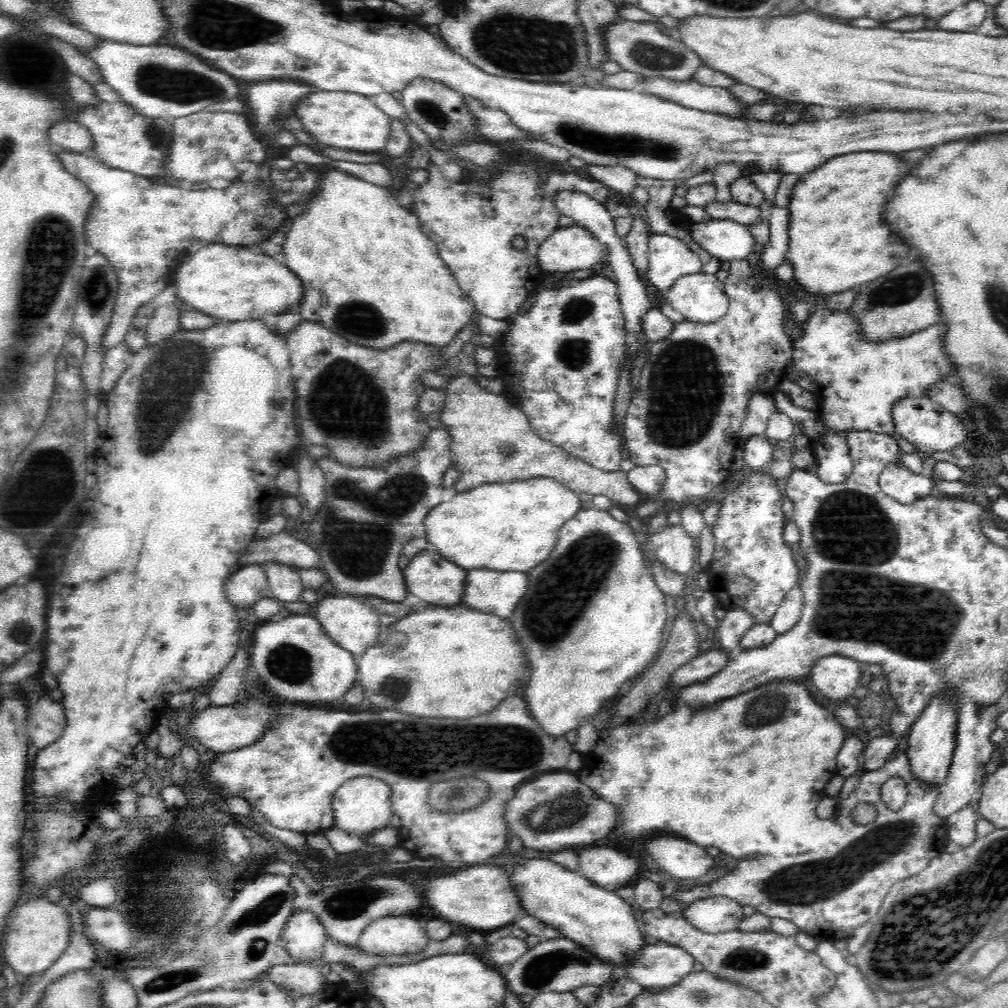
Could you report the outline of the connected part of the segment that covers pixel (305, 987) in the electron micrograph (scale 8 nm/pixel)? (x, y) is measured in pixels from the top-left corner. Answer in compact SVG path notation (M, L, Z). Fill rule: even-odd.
M292 962L270 968L266 978L280 986L285 986L287 990L306 996L306 994L319 993L318 990L324 986L325 975L326 970L318 964Z

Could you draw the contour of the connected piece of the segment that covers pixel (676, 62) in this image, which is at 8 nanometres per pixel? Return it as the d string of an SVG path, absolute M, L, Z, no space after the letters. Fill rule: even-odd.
M648 21L614 22L612 26L606 28L604 43L606 43L606 51L610 55L610 60L620 64L622 70L638 73L647 78L658 76L668 77L672 81L686 81L694 77L700 66L705 65L694 49L684 44L680 38L658 30L654 23Z

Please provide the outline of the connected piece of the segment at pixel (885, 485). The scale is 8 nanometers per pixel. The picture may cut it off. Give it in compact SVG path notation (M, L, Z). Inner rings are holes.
M890 463L879 476L882 492L902 504L912 504L930 496L932 481L928 472L917 474L909 471L902 463Z

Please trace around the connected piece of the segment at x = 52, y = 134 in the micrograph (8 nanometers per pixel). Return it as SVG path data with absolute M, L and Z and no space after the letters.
M60 121L54 123L47 135L52 154L62 152L86 153L93 147L91 132L76 121Z

